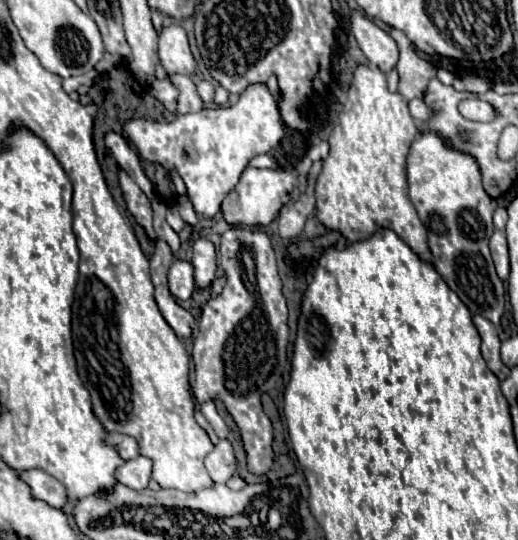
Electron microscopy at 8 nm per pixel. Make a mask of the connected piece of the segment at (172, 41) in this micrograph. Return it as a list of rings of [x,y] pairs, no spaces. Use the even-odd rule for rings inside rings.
[[[169,25],[159,33],[159,59],[167,75],[195,75],[197,63],[189,49],[187,33],[179,25]]]

